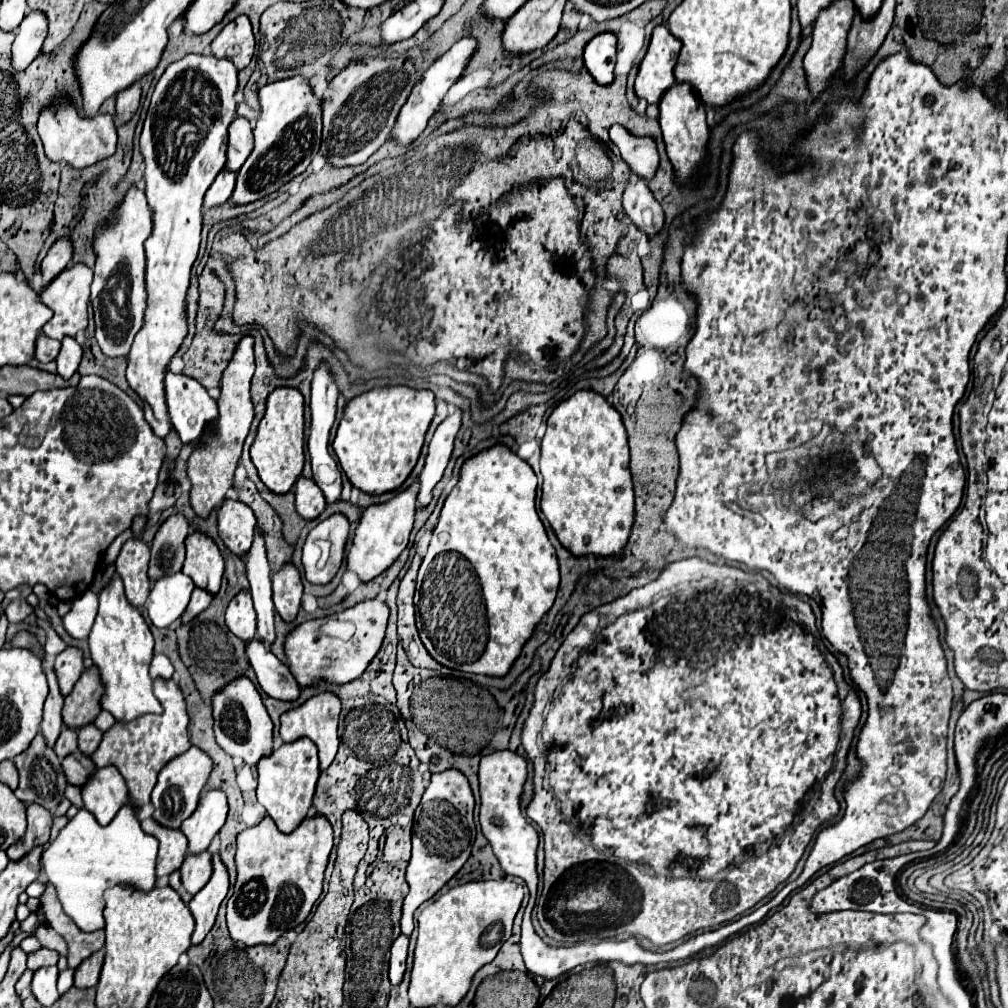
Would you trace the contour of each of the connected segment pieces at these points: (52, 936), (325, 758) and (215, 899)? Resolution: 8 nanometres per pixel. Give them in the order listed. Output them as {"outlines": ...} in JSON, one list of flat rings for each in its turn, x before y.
{"outlines":[[[42,924,35,931,35,937,45,948,55,950,60,955,66,956,67,944,65,940,57,934,49,925]],[[319,692,319,694,311,696,309,700,305,700,299,708,291,708,281,714,281,738,283,738,283,742,293,742,301,736,311,738,315,742,315,746,319,748,321,770,325,770,333,762,333,758,337,754,337,746,339,746,339,736,337,736,339,712,341,712,339,696,333,692]],[[215,852,211,880,193,896,193,900,189,904,189,910,197,924,193,938,191,938,193,944,199,944,207,936,207,932,213,928,219,904,227,896,227,890,229,890,229,874,227,874,227,868,223,866,219,852]]]}

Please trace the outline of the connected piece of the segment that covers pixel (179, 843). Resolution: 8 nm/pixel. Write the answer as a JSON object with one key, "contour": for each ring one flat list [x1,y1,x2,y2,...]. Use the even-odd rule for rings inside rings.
{"contour":[[153,818,141,820,141,828,159,840,159,856,157,856,157,876,169,876,177,868,181,868,187,856,187,838,181,830,167,830,159,826]]}

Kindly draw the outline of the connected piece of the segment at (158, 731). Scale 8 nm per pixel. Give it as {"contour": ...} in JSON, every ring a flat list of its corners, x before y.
{"contour":[[157,678,153,682,153,688,155,688,157,700,163,706,163,712,161,714,145,714,131,722,115,722,103,734,103,742,91,756,95,766,115,764,119,768,119,772,125,778,127,788,129,788,129,800,137,808,151,802,151,790,155,788,159,770,171,758,183,754,191,746,189,734,187,734,189,716,185,710,185,698,183,698,183,692,179,690,179,684,173,678,169,678,169,680]]}

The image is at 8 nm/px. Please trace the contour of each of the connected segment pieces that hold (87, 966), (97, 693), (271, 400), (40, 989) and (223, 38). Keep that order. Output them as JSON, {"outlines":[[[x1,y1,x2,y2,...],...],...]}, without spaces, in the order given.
{"outlines":[[[99,950,95,954,91,954,87,960,83,960,77,968,75,968,75,986,77,988,91,988,99,982,99,972,103,966,103,956,105,952]],[[93,664,81,674,73,692,65,698,63,724,69,728,79,728,93,722,101,712,99,702,103,698,103,690,99,668]],[[279,386,267,396,265,416,259,422,257,436,251,446,251,460,259,478,271,492,289,492,303,470,303,406,303,394,297,388]],[[47,966,47,968,35,970,33,980,31,980,31,990,41,1006,51,1006,59,998,57,974,59,974,57,966]],[[247,16,231,20,211,42,211,52,217,58,229,58,237,66,237,70,243,70,251,62,253,50,255,50,255,36]]]}

